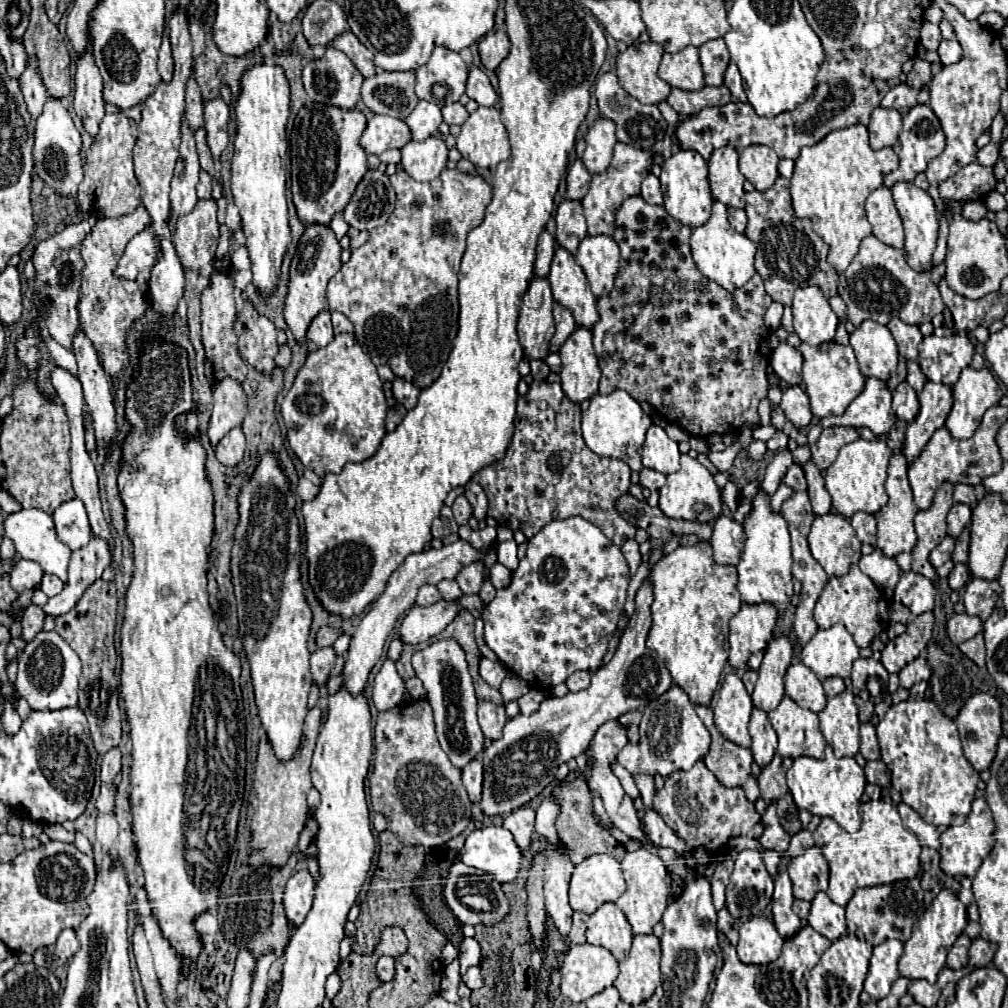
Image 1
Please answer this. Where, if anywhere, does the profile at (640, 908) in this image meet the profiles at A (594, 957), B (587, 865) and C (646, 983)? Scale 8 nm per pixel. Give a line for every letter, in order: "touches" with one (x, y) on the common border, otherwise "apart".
A: apart
B: touches (624, 880)
C: touches (643, 934)

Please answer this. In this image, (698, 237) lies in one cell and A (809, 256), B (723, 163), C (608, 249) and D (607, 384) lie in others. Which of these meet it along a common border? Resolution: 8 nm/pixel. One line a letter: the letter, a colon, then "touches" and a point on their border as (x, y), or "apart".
A: touches (755, 251)
B: touches (721, 202)
C: apart
D: touches (707, 276)

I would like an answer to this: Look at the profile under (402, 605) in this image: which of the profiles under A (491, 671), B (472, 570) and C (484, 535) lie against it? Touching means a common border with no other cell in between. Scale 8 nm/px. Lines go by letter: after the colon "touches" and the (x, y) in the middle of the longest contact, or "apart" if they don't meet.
A: apart
B: touches (465, 566)
C: touches (475, 545)

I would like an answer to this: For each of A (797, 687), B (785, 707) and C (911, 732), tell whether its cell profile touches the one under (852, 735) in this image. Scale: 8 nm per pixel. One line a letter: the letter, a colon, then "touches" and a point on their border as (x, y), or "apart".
A: touches (825, 706)
B: touches (820, 730)
C: apart

